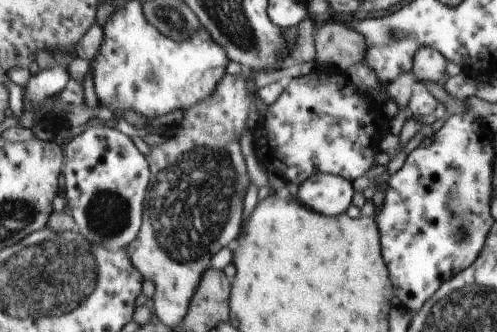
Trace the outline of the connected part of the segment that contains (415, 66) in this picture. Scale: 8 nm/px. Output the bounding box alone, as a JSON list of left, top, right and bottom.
[410,47,447,87]

